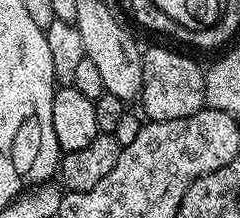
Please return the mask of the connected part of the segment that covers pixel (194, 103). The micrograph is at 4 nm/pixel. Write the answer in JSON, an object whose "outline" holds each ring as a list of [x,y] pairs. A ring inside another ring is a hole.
{"outline":[[[154,45],[142,55],[144,79],[140,106],[143,109],[141,112],[151,121],[184,119],[188,115],[196,115],[206,105],[206,75],[203,66],[198,66],[192,58],[185,57],[184,54],[177,53],[182,51],[174,49]]]}

